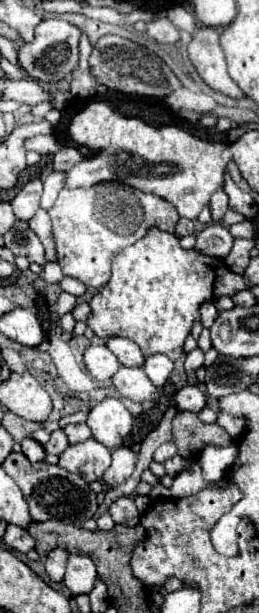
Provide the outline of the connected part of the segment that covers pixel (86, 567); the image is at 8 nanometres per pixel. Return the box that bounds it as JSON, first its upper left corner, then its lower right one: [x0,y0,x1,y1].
[64,555,96,595]

